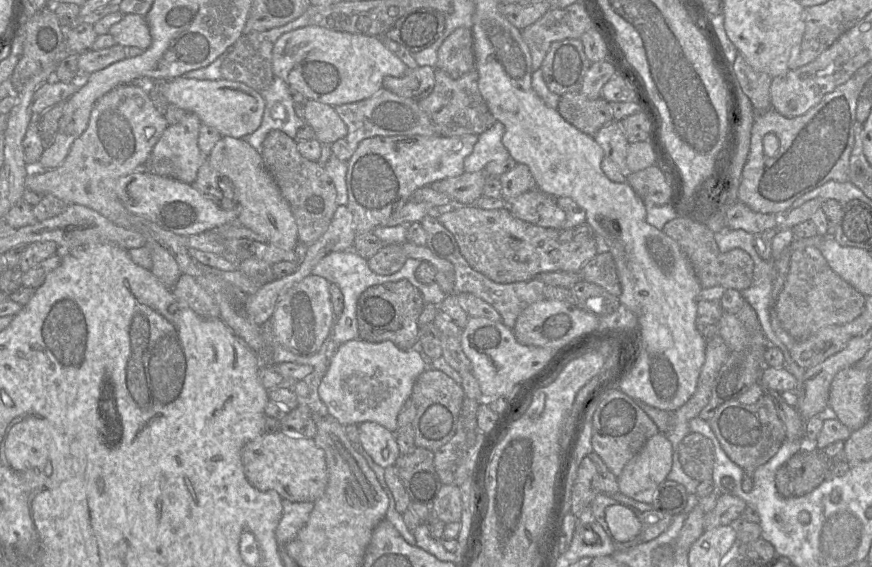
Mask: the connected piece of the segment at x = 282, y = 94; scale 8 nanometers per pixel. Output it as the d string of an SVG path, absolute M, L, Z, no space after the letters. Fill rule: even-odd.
M275 77L271 85L260 94L265 100L261 125L252 134L241 138L259 154L262 143L270 131L280 130L296 139L298 129L305 125L304 119L296 115L295 102L289 93L289 86L283 79Z

